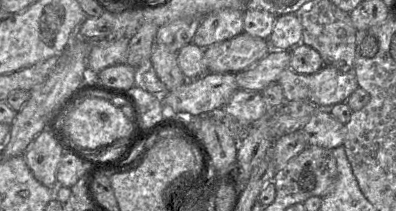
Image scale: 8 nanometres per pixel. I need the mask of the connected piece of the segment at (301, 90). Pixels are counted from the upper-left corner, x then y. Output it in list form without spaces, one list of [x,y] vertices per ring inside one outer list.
[[[328,65],[312,74],[298,74],[288,67],[279,75],[278,83],[286,101],[310,101],[322,109],[346,102],[359,87],[354,70],[341,72]]]

